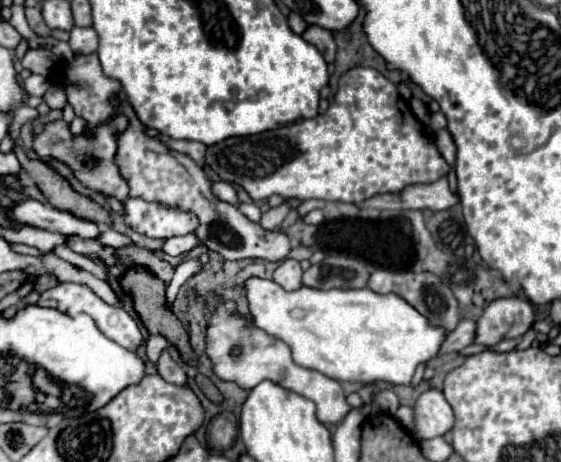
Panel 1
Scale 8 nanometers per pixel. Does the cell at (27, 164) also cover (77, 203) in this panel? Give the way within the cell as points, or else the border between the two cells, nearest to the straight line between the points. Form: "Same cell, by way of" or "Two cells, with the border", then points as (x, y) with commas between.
Same cell, by way of (51, 188)

